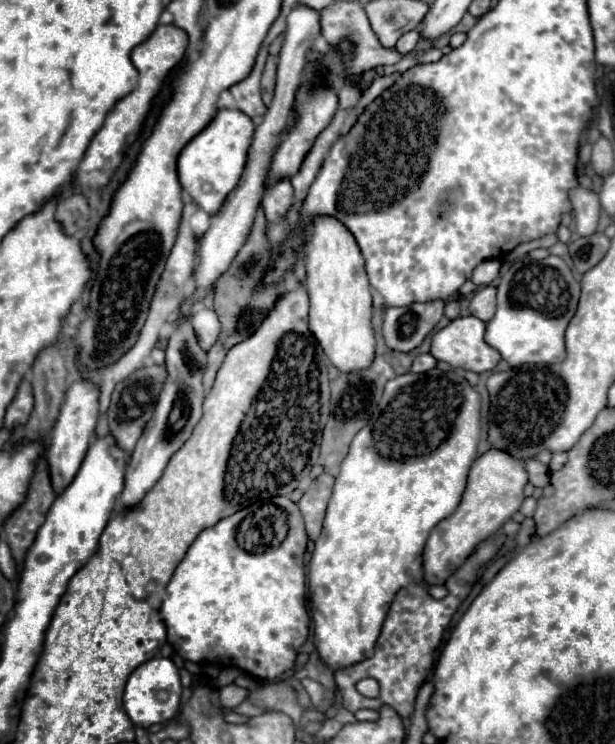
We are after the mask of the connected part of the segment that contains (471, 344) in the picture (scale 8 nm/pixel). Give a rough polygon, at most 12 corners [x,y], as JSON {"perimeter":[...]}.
{"perimeter":[[453,319],[433,335],[431,355],[473,373],[501,355],[485,343],[485,323]]}

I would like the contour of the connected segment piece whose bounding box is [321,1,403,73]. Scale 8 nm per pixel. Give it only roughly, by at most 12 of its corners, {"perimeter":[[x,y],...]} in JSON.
{"perimeter":[[341,1],[321,11],[321,33],[353,43],[349,73],[403,59],[377,41],[363,7]]}

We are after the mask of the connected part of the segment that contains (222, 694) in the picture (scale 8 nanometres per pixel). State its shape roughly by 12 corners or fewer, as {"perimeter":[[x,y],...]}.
{"perimeter":[[235,683],[221,687],[219,699],[225,709],[247,699],[249,689]]}

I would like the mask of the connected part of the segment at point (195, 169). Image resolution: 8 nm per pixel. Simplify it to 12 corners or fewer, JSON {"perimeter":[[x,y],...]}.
{"perimeter":[[217,109],[181,151],[181,187],[209,215],[235,189],[255,125]]}

